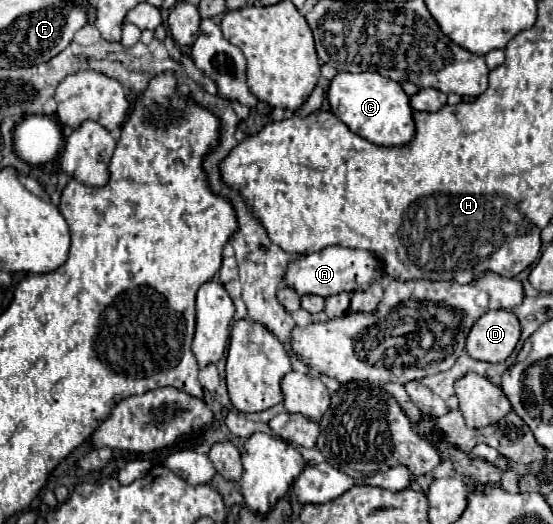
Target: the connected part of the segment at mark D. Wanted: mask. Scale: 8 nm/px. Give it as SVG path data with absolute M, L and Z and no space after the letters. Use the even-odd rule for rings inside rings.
M487 311L469 331L465 349L473 359L501 363L513 353L519 337L521 325L513 311Z

